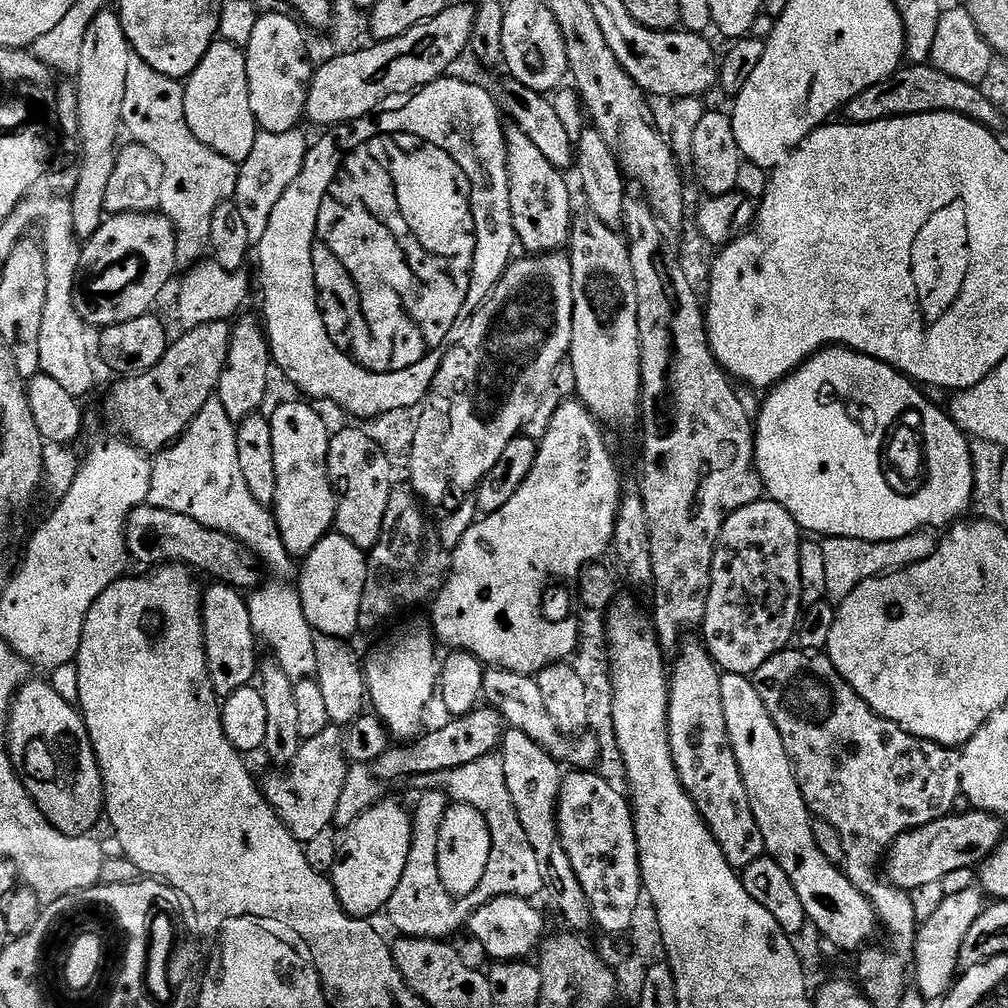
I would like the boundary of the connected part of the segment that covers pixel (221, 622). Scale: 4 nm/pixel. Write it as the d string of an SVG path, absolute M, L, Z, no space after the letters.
M212 582L209 585L203 589L200 606L204 623L204 653L212 689L217 697L226 698L236 690L249 687L257 679L258 637L250 622L247 599L230 584Z

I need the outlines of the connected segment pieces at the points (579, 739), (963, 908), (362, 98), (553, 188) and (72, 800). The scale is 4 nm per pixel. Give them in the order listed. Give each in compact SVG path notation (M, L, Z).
M489 667L484 673L483 703L492 708L504 719L508 728L522 730L529 738L534 738L558 762L571 766L576 770L588 770L593 767L596 755L600 752L600 744L589 734L580 734L569 738L558 732L554 722L542 706L542 690L538 690L538 682L532 676L523 676L521 672L511 672L505 668Z
M975 886L963 890L962 894L945 896L942 906L938 906L938 911L919 925L914 953L914 984L925 1000L939 1002L948 995L949 988L958 976L962 942L966 942L966 934L970 934L970 926L978 922L985 907L985 893Z
M452 2L442 14L406 30L398 38L373 43L373 48L361 47L317 67L304 107L307 122L328 124L324 126L349 124L383 109L387 105L384 103L395 96L404 98L419 92L425 84L433 84L463 52L469 51L475 17L476 10L471 3Z
M516 124L504 129L508 155L508 185L510 186L510 214L519 247L528 254L543 254L563 249L569 243L574 211L570 206L564 172L551 165L541 150Z
M35 680L25 684L12 700L8 717L8 757L24 789L47 820L62 834L83 836L91 833L91 828L105 815L100 767L79 707L71 699L68 701L62 693L55 692L50 685Z

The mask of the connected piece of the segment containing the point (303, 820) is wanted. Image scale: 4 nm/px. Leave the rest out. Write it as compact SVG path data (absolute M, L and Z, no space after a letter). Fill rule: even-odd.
M329 726L314 738L303 741L298 754L281 776L272 776L263 781L262 791L272 809L280 815L280 820L294 839L307 842L327 833L333 827L335 810L342 795L350 769L344 755L344 738L341 729Z

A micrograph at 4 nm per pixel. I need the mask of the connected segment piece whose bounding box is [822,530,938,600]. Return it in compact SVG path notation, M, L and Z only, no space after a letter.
M921 530L914 534L906 534L906 538L894 538L886 542L829 536L822 543L822 558L828 556L826 567L828 596L831 599L843 600L864 580L872 580L876 576L890 574L908 567L909 564L917 564L920 560L930 558L936 553L937 543L937 533L932 530Z

